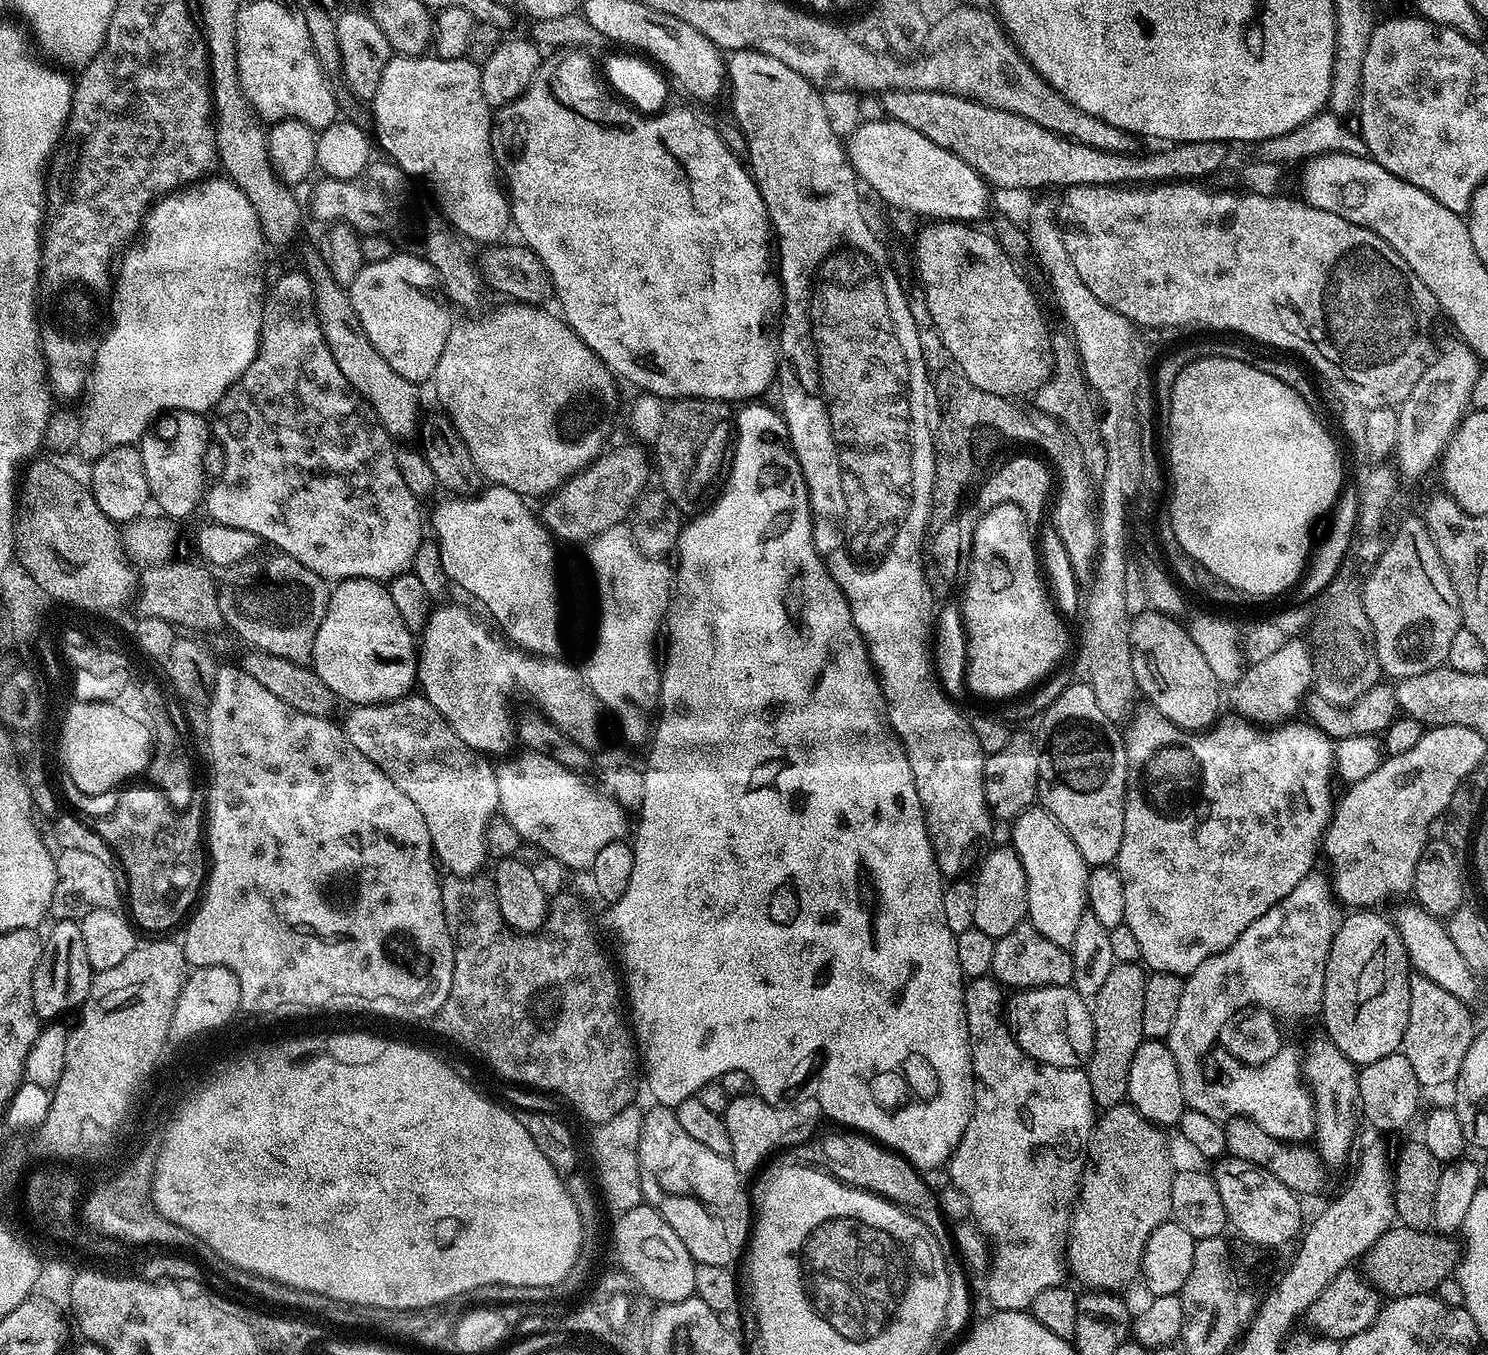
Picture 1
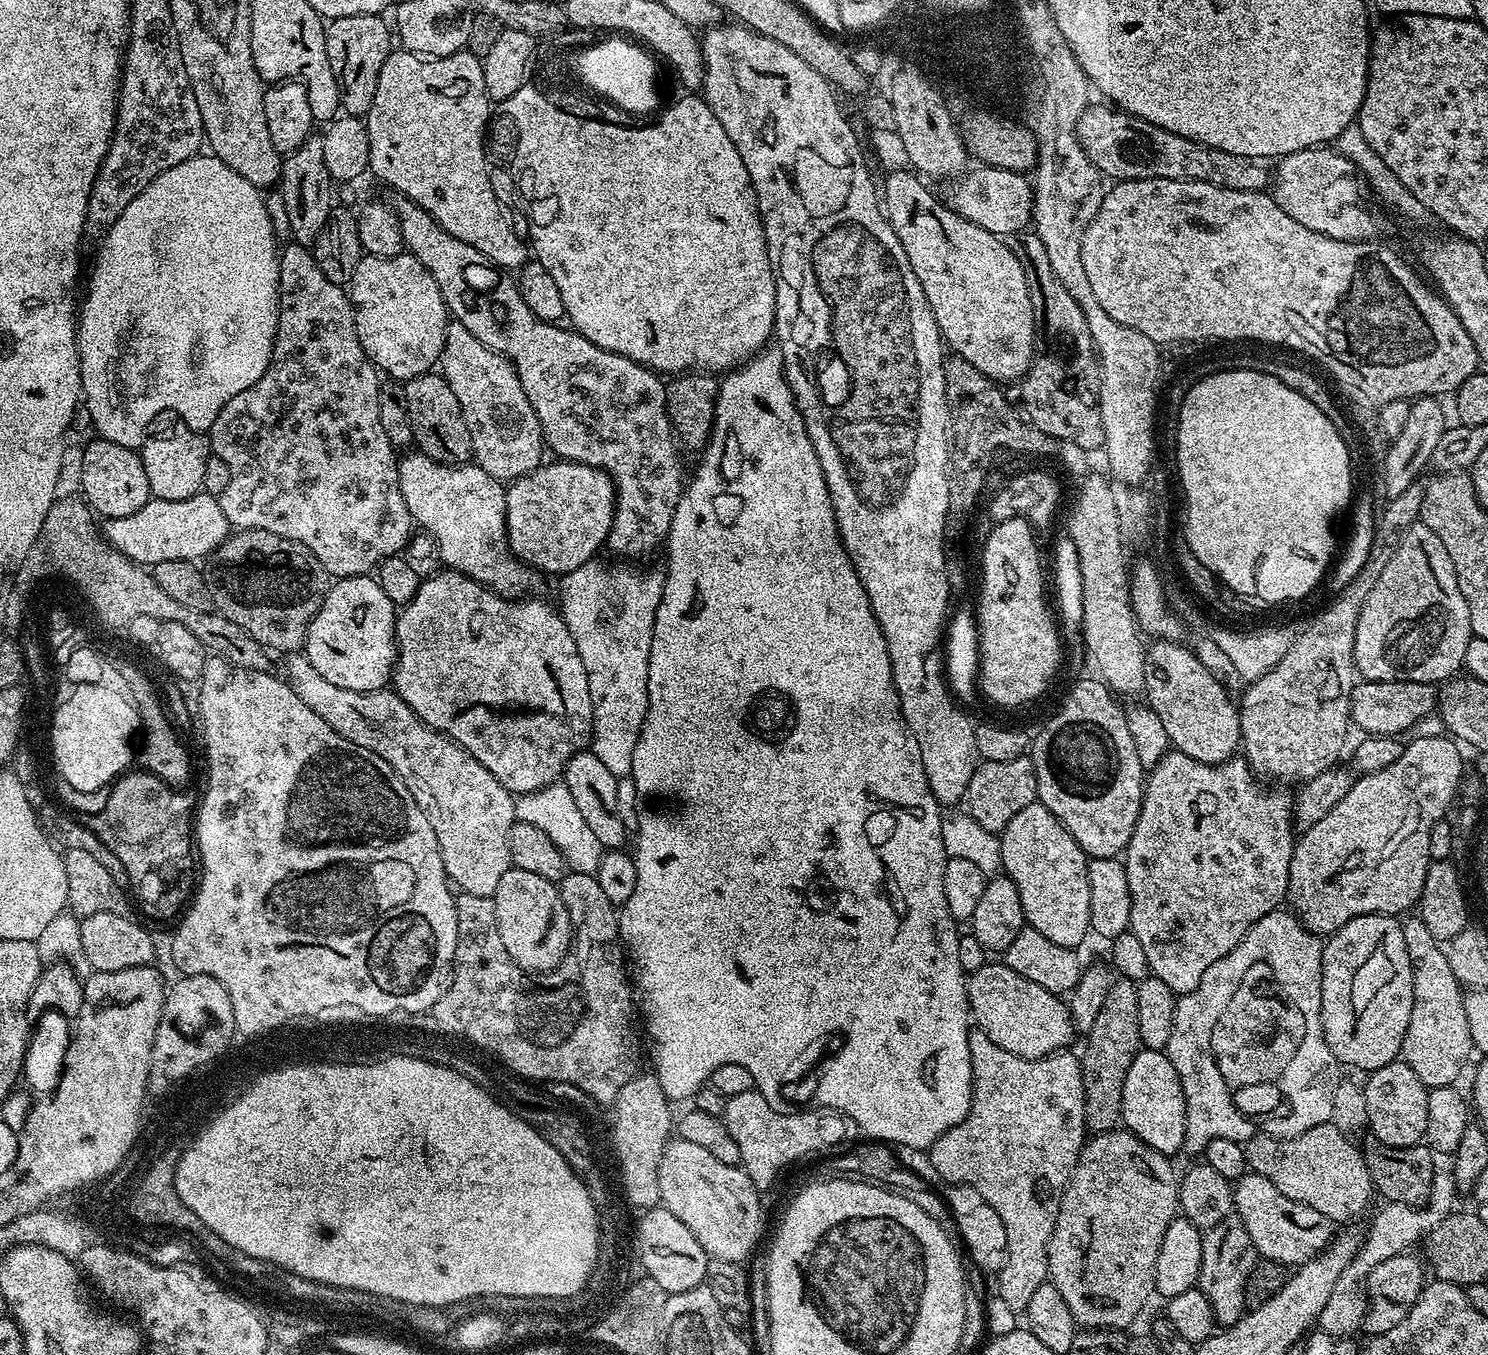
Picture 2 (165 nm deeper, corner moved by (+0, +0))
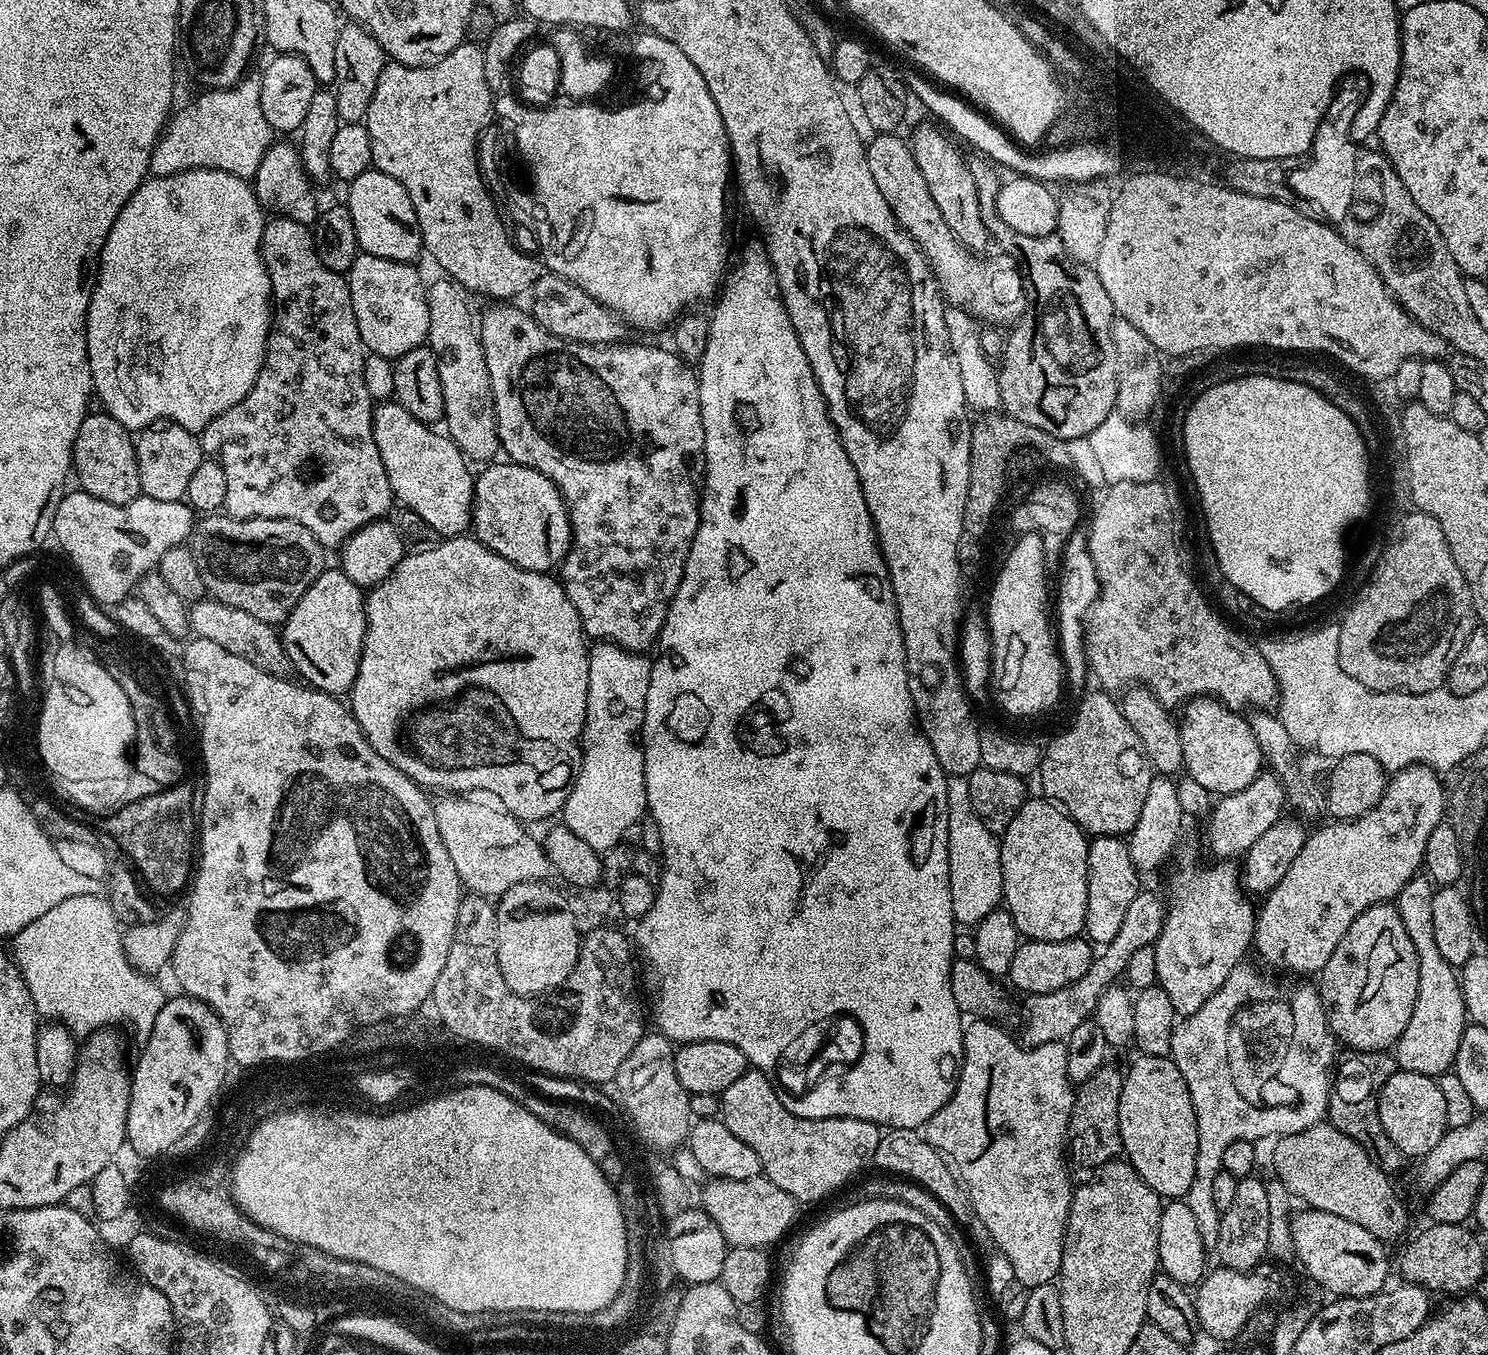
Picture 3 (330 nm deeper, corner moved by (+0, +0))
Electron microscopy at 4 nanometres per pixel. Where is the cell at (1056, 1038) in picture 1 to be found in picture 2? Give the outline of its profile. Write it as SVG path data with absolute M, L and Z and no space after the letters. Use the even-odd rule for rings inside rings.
M985 962L977 972L967 977L968 1006L975 1027L981 1028L1002 1050L1018 1054L1018 1058L1041 1060L1043 1056L1057 1055L1069 1047L1072 1035L1077 1035L1071 1007L1059 995L1042 990L1038 982L1014 974L1003 962Z

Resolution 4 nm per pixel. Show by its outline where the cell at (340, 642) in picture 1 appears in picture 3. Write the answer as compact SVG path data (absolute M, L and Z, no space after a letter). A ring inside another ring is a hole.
M329 567L298 598L294 610L279 629L288 663L305 676L311 687L321 692L344 694L358 674L362 642L366 634L365 593L339 567Z

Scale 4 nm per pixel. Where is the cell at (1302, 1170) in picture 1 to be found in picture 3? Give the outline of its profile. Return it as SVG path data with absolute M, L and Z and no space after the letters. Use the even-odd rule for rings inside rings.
M1321 1122L1306 1130L1298 1130L1289 1136L1281 1136L1272 1148L1272 1168L1275 1179L1298 1194L1308 1208L1317 1208L1326 1214L1338 1214L1346 1222L1358 1222L1362 1230L1370 1230L1379 1240L1391 1242L1404 1232L1408 1214L1404 1204L1392 1189L1389 1173L1373 1162L1342 1130L1333 1124Z

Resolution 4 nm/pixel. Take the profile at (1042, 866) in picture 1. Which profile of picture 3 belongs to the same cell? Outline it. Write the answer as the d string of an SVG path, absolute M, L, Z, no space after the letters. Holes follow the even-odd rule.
M1047 798L1039 799L1025 799L1018 814L1014 814L1014 822L1010 822L1008 829L1002 834L1000 840L1004 887L1002 904L1014 918L1014 926L1020 931L1021 937L1042 942L1074 940L1084 932L1090 840L1063 808Z

